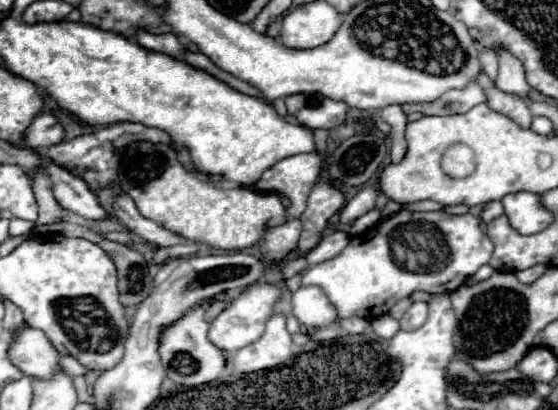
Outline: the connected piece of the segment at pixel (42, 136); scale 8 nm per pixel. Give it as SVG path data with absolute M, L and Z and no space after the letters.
M39 114L29 128L23 134L23 148L35 148L35 150L43 150L49 148L53 144L59 144L63 140L63 128L57 122L55 116L51 114Z

